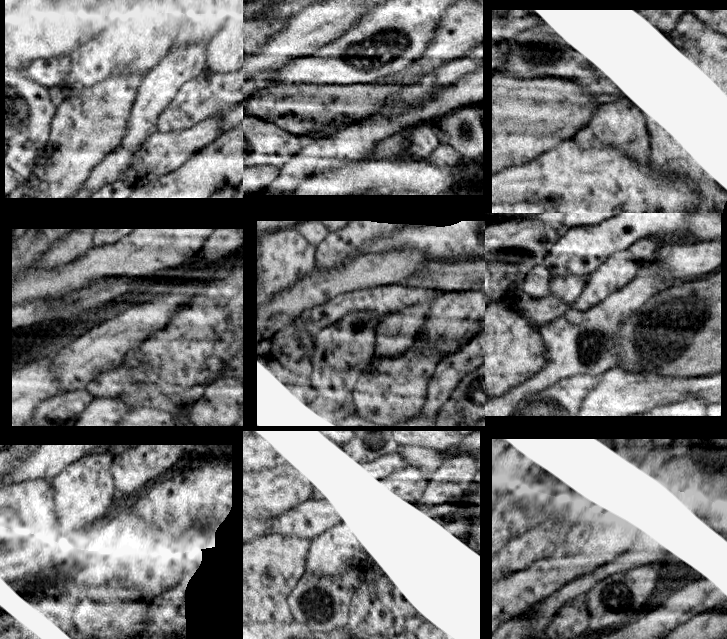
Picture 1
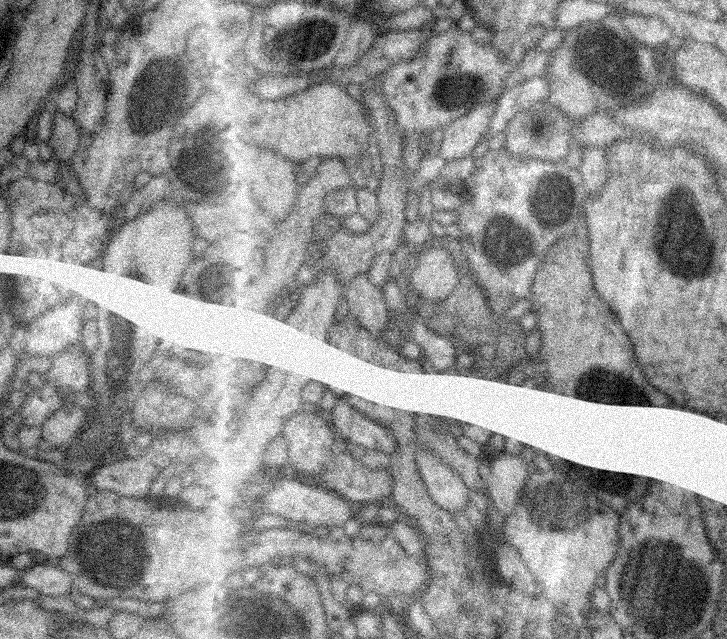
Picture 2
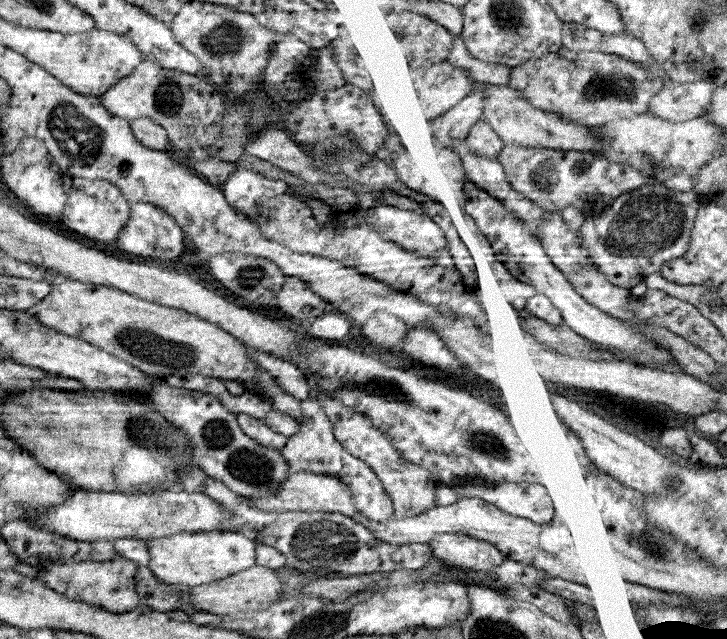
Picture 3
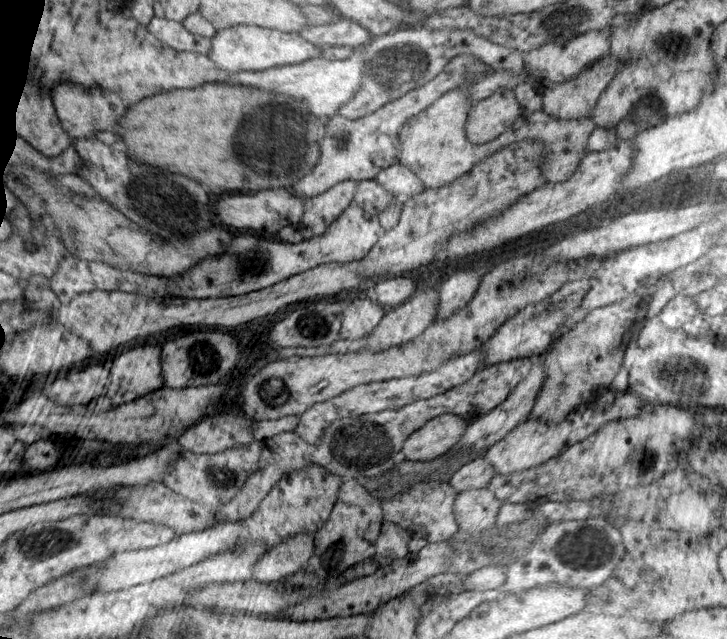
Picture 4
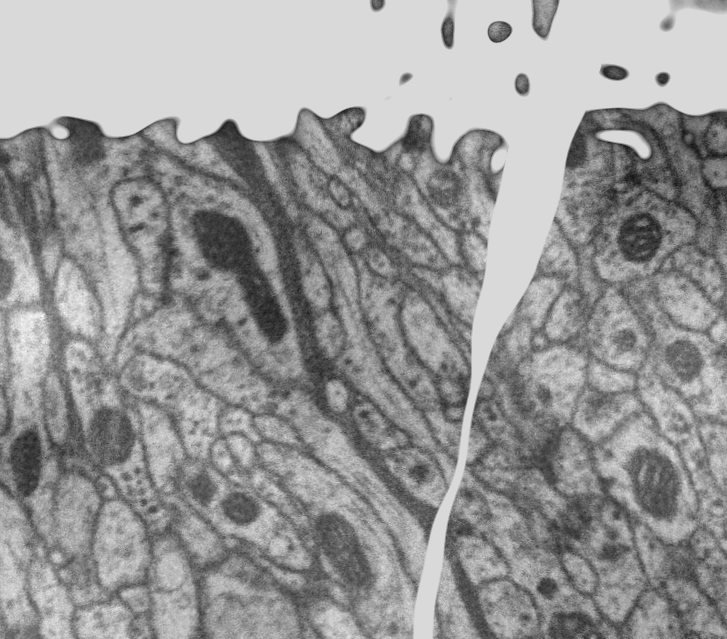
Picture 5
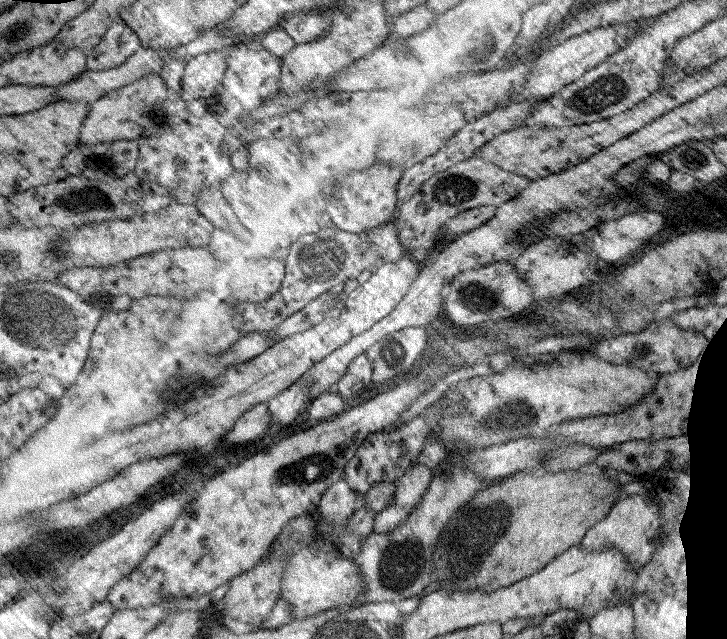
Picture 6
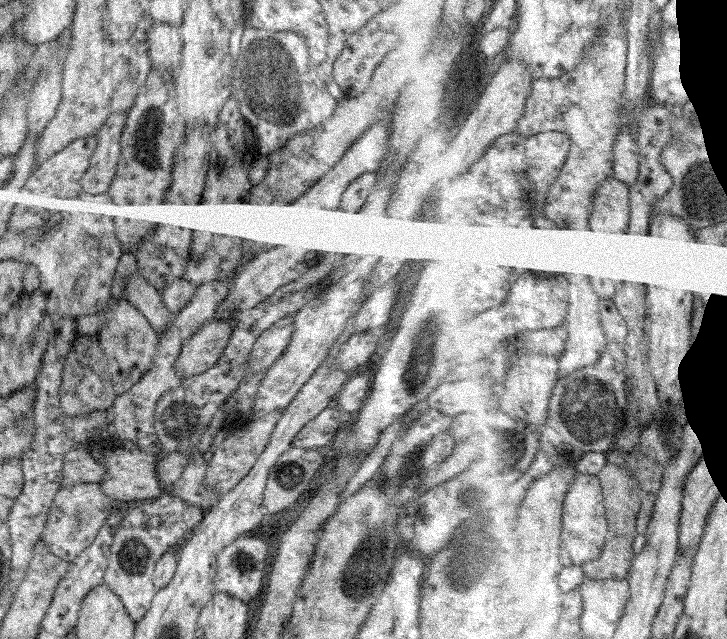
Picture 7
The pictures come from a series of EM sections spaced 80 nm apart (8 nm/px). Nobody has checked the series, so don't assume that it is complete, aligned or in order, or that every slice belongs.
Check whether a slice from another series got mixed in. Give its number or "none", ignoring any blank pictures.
2

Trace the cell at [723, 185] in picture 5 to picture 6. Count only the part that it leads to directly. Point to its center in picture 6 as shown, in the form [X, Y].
[120, 42]

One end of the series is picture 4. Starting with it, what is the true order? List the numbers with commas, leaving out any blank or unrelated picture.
4, 1, 6, 7, 3, 5

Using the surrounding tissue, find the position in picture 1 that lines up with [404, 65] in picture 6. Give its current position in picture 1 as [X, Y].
[420, 254]

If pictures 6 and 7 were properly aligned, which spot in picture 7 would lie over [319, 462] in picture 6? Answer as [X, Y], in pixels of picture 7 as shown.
[412, 380]

